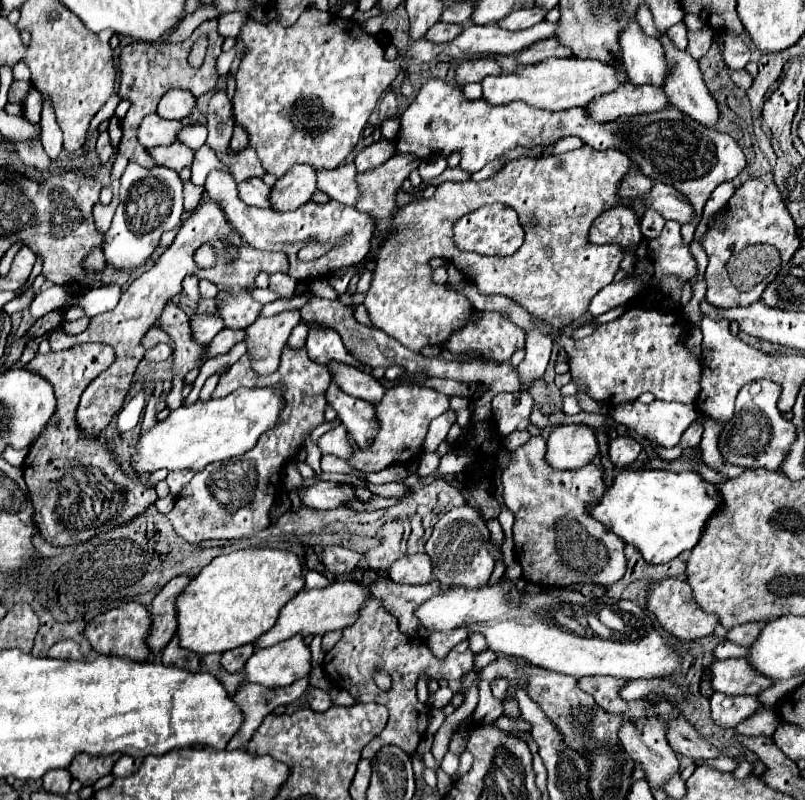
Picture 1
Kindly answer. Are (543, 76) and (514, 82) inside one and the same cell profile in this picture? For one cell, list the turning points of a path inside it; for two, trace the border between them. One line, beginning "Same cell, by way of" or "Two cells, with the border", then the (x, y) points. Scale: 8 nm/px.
Same cell, by way of (530, 85)

